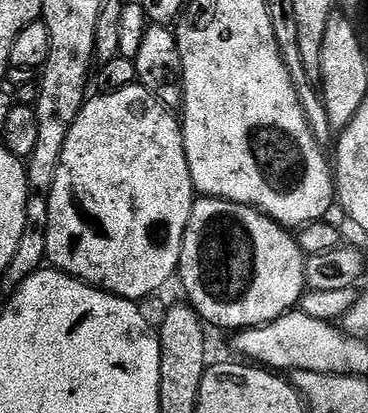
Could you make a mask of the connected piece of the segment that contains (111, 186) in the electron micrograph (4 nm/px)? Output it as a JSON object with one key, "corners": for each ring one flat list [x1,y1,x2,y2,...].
{"corners":[[141,85,125,87,119,91,98,93,87,98,83,103,72,129,68,129,68,137,64,141,64,153,60,153,60,165,56,169,54,184,50,190,50,204,48,205,48,225,46,226,46,259,51,268,71,275,73,279,80,279,100,291,107,291,109,295,118,295,122,299,143,301,153,291,158,291,171,278,175,278,180,261,180,249,184,241,184,233,188,229,188,217,192,217,192,209,196,192,192,173,188,169,188,157,184,149,184,137,179,116,171,108,165,107,148,89]]}

